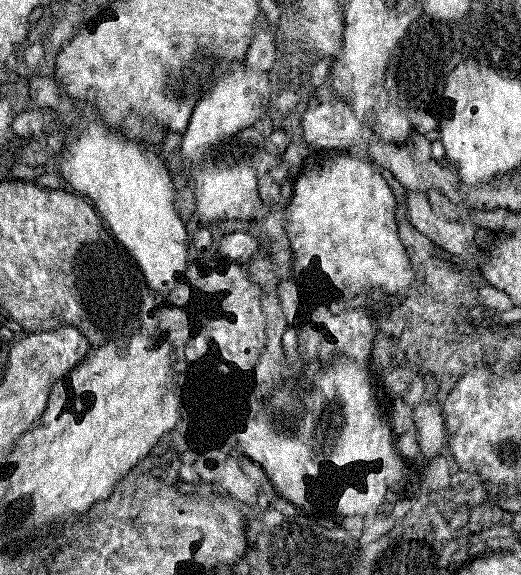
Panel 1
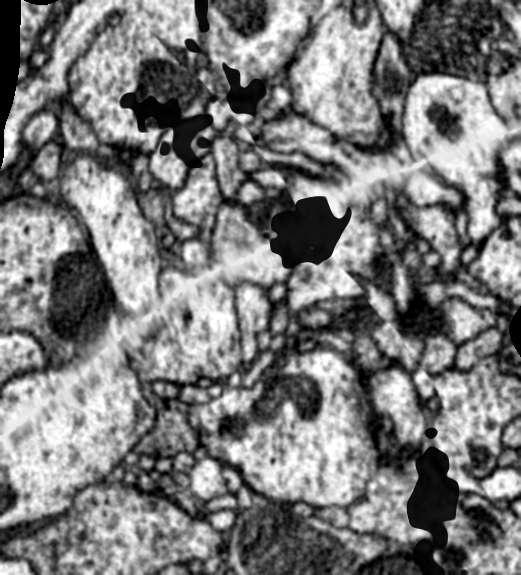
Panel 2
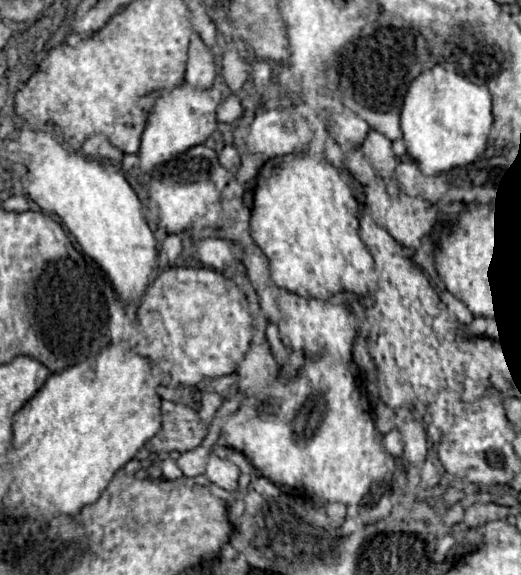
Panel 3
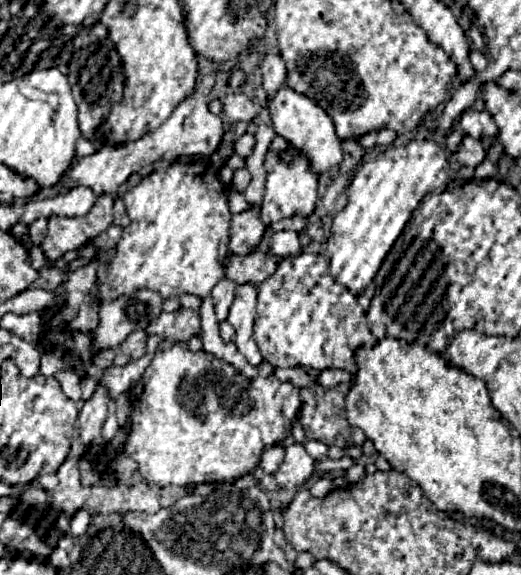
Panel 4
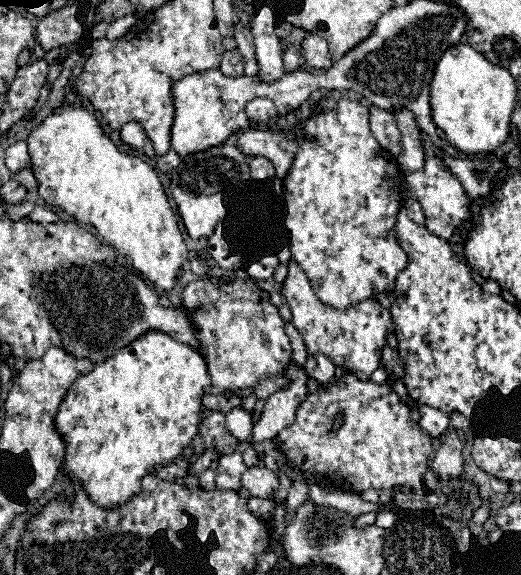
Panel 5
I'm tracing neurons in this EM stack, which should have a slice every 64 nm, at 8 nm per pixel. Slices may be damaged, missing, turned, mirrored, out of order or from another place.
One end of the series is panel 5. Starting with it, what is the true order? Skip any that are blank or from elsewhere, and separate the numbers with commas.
5, 3, 1, 4, 2

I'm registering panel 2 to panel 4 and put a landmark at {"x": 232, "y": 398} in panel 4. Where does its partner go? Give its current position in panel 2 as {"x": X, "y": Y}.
{"x": 266, "y": 413}

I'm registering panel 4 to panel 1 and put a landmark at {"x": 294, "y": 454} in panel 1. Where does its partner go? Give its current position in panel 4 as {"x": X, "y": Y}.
{"x": 230, "y": 430}

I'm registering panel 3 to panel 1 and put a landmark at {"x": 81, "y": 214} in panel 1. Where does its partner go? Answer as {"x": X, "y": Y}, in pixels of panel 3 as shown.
{"x": 48, "y": 231}

